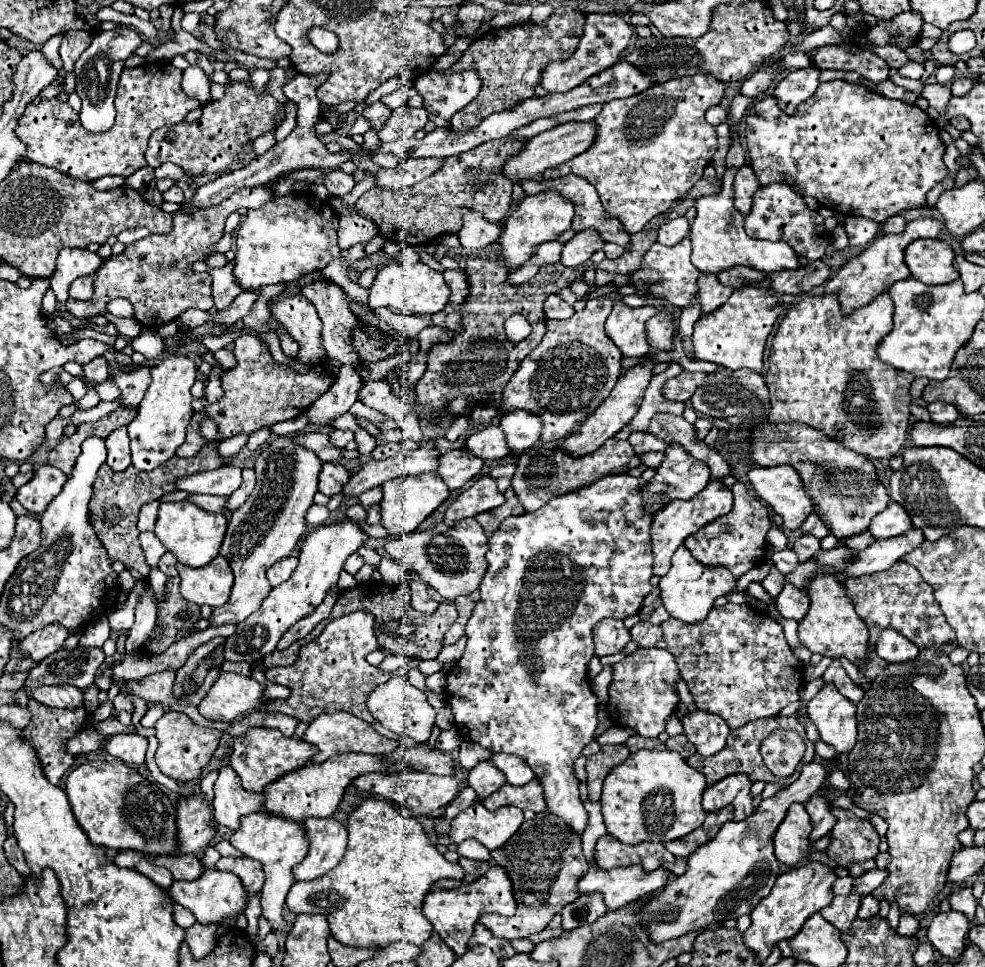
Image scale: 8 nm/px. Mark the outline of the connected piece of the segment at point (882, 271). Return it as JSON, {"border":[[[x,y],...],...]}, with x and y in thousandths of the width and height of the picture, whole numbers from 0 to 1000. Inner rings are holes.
{"border":[[[932,226],[932,229],[922,231],[920,237],[912,243],[895,243],[893,247],[887,247],[873,264],[859,270],[859,274],[851,280],[851,284],[847,284],[845,289],[839,291],[837,305],[849,305],[857,326],[865,324],[867,320],[881,315],[899,297],[908,295],[910,291],[924,286],[924,280],[918,272],[920,255],[930,247],[950,247],[952,241],[954,241],[954,235],[956,235],[956,231],[950,229],[950,226]]]}

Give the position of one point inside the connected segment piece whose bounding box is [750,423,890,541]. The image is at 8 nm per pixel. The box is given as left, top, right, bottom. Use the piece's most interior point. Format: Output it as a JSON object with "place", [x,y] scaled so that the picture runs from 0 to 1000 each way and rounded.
{"place":[857,503]}

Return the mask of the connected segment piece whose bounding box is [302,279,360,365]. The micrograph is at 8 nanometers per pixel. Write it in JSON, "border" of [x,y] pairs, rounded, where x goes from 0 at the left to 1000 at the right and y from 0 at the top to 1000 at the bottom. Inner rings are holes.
{"border":[[[329,289],[329,291],[321,291],[321,293],[311,295],[307,299],[307,305],[313,311],[317,311],[317,315],[323,320],[323,326],[325,326],[325,332],[327,332],[327,355],[329,355],[329,361],[331,361],[333,369],[341,371],[345,375],[351,375],[351,377],[363,377],[365,369],[359,365],[359,361],[355,357],[355,349],[357,349],[359,340],[363,338],[363,328],[355,322],[353,307],[347,301],[347,297]]]}

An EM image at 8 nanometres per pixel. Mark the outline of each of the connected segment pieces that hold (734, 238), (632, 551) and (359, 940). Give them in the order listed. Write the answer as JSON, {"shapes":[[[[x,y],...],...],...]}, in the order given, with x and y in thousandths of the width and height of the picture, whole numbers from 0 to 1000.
{"shapes":[[[[733,185],[735,193],[733,200],[721,202],[721,204],[711,204],[707,208],[707,226],[701,237],[701,249],[703,249],[703,272],[709,280],[713,282],[733,282],[737,278],[757,274],[776,282],[790,282],[796,278],[808,278],[810,276],[810,264],[806,262],[800,251],[790,249],[770,249],[757,243],[755,239],[755,222],[745,216],[743,208],[743,189]]],[[[634,489],[634,491],[617,491],[611,493],[609,497],[605,497],[599,504],[593,504],[589,508],[581,508],[575,510],[573,514],[562,514],[560,518],[556,518],[550,526],[542,528],[542,531],[532,531],[526,535],[516,535],[516,539],[512,539],[504,551],[499,551],[497,555],[497,570],[493,572],[493,580],[495,580],[495,590],[489,599],[487,605],[487,622],[483,624],[479,638],[473,644],[473,671],[469,681],[465,684],[465,692],[461,690],[455,696],[455,708],[453,708],[453,717],[455,717],[455,727],[459,731],[461,737],[461,748],[465,752],[465,756],[481,766],[487,768],[489,772],[502,777],[502,779],[518,779],[518,781],[526,781],[530,783],[536,793],[544,799],[544,804],[550,808],[552,814],[552,824],[554,824],[554,832],[558,837],[558,841],[566,843],[569,847],[573,847],[587,863],[593,861],[593,855],[597,851],[597,841],[591,832],[589,826],[589,818],[587,818],[587,808],[583,804],[583,787],[589,783],[591,775],[601,766],[601,760],[605,756],[607,744],[607,725],[605,719],[599,713],[599,704],[597,704],[597,696],[595,696],[595,688],[603,677],[603,663],[601,663],[601,653],[603,646],[615,638],[623,638],[623,640],[636,640],[642,638],[650,632],[654,617],[662,611],[660,605],[660,597],[662,597],[662,566],[660,566],[660,543],[664,533],[654,528],[654,518],[652,518],[652,499],[650,495]]],[[[372,826],[355,845],[353,845],[353,878],[347,890],[331,905],[298,913],[292,921],[290,936],[298,944],[325,944],[333,950],[337,969],[353,979],[376,979],[386,981],[400,973],[414,973],[428,977],[437,969],[437,954],[428,944],[428,934],[439,915],[447,909],[467,911],[471,901],[465,892],[457,892],[445,882],[443,876],[435,870],[428,853],[422,845],[408,843],[396,830],[386,826]]]]}

